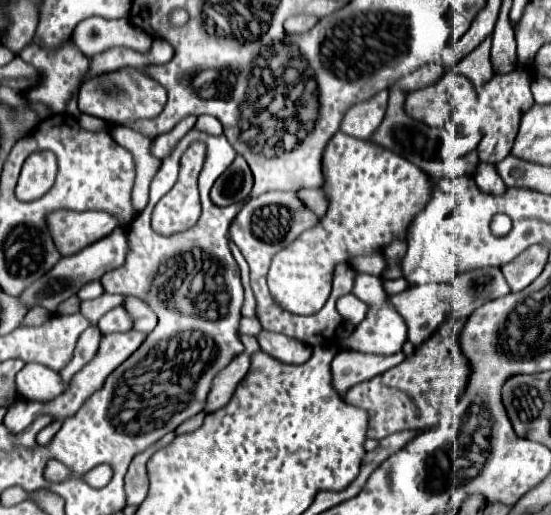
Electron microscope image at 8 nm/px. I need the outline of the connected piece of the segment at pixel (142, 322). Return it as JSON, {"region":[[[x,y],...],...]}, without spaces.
{"region":[[[128,296],[124,306],[134,318],[134,330],[152,332],[152,328],[156,328],[156,314],[152,312],[152,308],[148,308],[148,304],[144,304],[144,300]]]}

